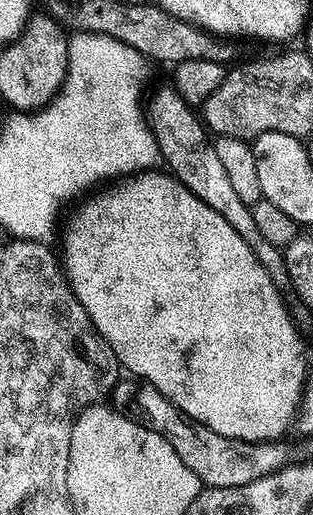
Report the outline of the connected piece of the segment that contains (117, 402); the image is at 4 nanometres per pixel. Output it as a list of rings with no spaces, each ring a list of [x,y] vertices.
[[[132,378],[117,381],[110,392],[112,408],[128,418],[135,419],[148,431],[161,435],[182,459],[182,464],[198,476],[201,485],[214,487],[242,487],[277,469],[276,449],[269,443],[236,441],[220,436],[213,429],[198,424],[186,416],[172,401],[166,400],[157,389],[145,382],[138,383]]]

